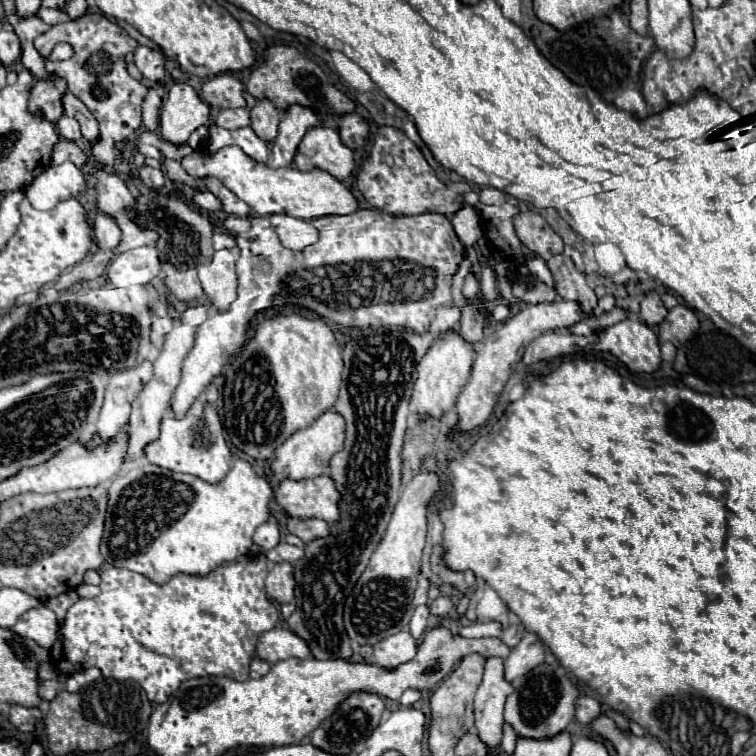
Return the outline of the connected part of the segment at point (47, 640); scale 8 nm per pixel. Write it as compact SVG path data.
M47 606L27 610L19 622L13 626L17 634L23 638L35 640L41 648L49 648L53 644L53 638L57 638L57 616Z

